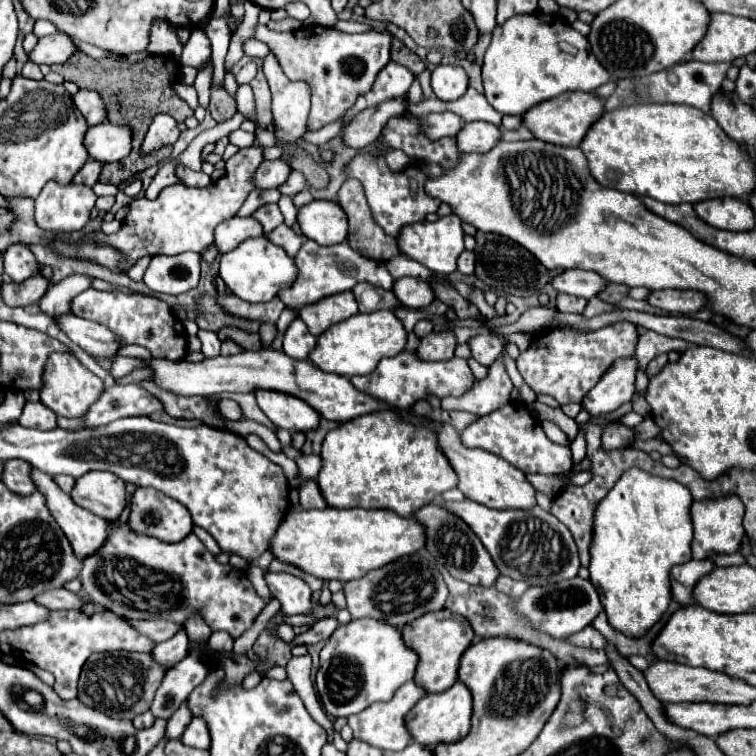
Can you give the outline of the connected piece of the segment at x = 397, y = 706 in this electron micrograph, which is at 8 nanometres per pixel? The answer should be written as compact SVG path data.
M411 680L411 682L405 682L397 692L395 692L395 698L391 698L391 702L375 702L371 704L367 710L347 718L347 724L351 726L353 730L353 738L355 740L361 740L373 748L379 748L379 750L403 750L411 738L407 738L407 730L403 728L403 716L419 702L419 698L425 696L425 692Z

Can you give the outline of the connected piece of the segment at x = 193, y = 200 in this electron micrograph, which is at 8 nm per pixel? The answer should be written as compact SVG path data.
M243 148L225 162L225 176L211 182L205 188L189 188L183 184L173 184L161 190L155 200L135 198L131 210L121 224L121 230L113 236L95 232L99 242L121 248L127 254L127 268L133 266L141 256L157 254L179 254L179 252L201 252L213 242L213 232L217 224L235 216L245 202L247 194L255 190L255 170L263 162L263 148Z

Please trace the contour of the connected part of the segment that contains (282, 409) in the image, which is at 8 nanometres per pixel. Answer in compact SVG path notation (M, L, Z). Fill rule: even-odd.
M255 390L259 408L277 426L289 432L309 432L319 424L319 412L293 394L277 390Z

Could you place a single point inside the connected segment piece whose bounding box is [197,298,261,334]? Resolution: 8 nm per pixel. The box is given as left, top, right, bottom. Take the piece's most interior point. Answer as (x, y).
(212, 318)

